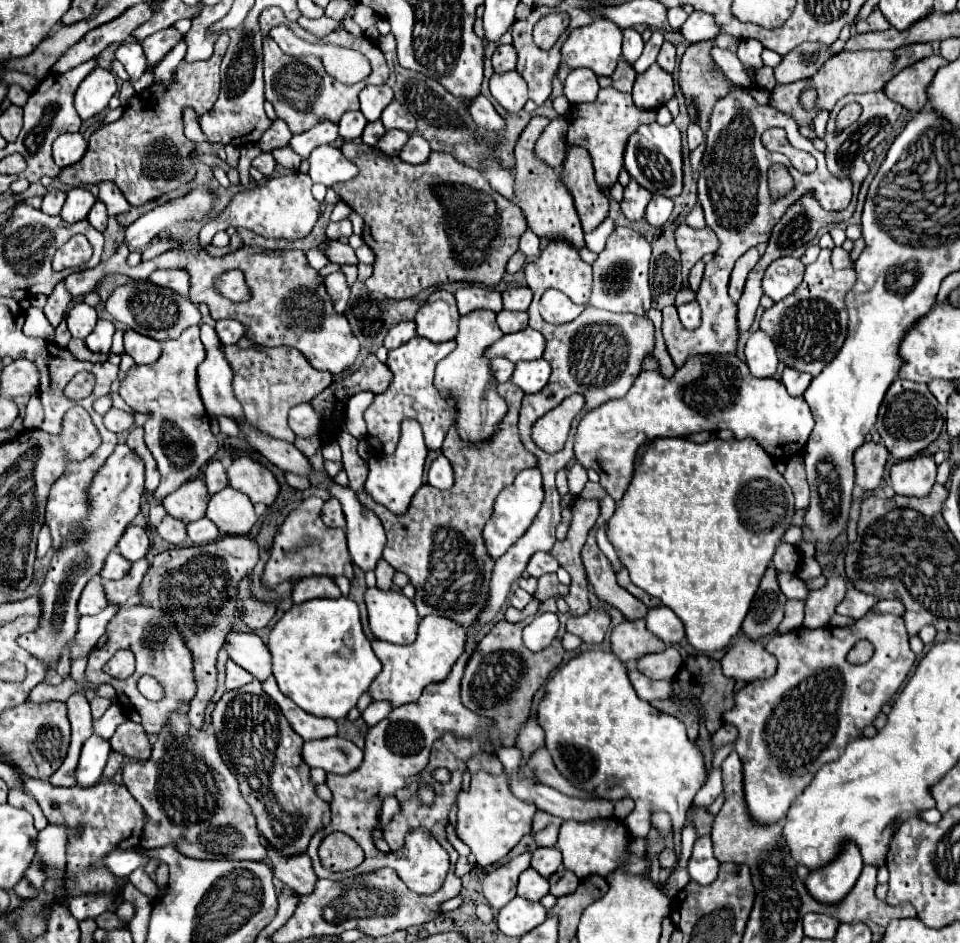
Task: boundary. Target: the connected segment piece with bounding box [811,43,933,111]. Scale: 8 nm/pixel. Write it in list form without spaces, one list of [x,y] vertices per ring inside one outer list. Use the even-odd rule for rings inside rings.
[[[915,43],[915,45],[905,45],[895,51],[841,51],[833,55],[811,79],[811,83],[817,87],[819,99],[817,99],[817,109],[827,109],[831,111],[833,105],[845,97],[847,93],[867,93],[873,89],[883,89],[883,85],[897,75],[901,69],[907,65],[913,65],[915,61],[929,57],[933,53],[931,43]]]

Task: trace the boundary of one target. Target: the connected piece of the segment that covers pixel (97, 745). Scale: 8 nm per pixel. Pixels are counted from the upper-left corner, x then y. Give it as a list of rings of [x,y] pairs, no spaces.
[[[91,735],[83,749],[81,749],[81,757],[79,757],[79,765],[75,769],[75,781],[77,781],[77,787],[93,787],[101,781],[101,773],[105,769],[105,763],[107,763],[107,755],[109,755],[111,747],[109,747],[109,741],[97,737],[97,735]]]

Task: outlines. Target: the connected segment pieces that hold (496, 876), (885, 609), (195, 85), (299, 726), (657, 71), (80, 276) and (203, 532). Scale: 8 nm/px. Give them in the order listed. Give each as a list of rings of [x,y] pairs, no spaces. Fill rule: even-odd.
[[[523,853],[513,861],[509,861],[507,865],[485,875],[483,895],[495,911],[499,911],[505,903],[509,903],[515,897],[517,877],[521,875],[521,871],[529,869],[529,865],[531,865],[531,853]]]
[[[879,601],[879,603],[873,605],[869,611],[871,611],[871,613],[879,613],[879,615],[885,615],[885,613],[903,615],[903,605],[901,605],[899,601]]]
[[[219,35],[213,57],[197,63],[183,61],[177,69],[175,81],[165,87],[163,93],[155,93],[155,85],[143,93],[137,93],[135,99],[129,101],[121,119],[99,127],[91,135],[85,157],[69,169],[63,169],[59,179],[69,187],[113,181],[131,205],[149,203],[167,191],[189,183],[195,177],[195,165],[189,159],[193,143],[183,135],[181,109],[193,107],[199,115],[215,105],[219,95],[219,65],[227,45],[229,35]]]
[[[269,677],[265,683],[263,683],[263,689],[265,693],[281,707],[283,715],[287,717],[287,721],[291,723],[291,727],[305,739],[305,741],[311,741],[311,739],[323,739],[323,737],[331,737],[337,733],[337,725],[333,719],[321,719],[321,717],[315,717],[311,713],[305,713],[301,707],[293,705],[293,701],[289,701],[289,697],[285,697],[279,687],[277,687],[277,681],[273,681],[273,677]]]
[[[657,63],[651,65],[645,73],[639,73],[633,85],[633,103],[639,109],[657,109],[661,105],[665,105],[669,99],[673,97],[673,79],[667,71],[663,71]]]
[[[121,242],[115,245],[113,255],[107,261],[101,261],[93,269],[75,271],[65,279],[71,295],[85,295],[99,283],[99,279],[109,273],[125,273],[133,279],[147,279],[153,271],[159,269],[187,269],[191,275],[191,293],[193,303],[207,303],[213,319],[237,319],[245,325],[245,337],[263,345],[263,347],[281,347],[289,345],[299,349],[307,361],[339,377],[343,371],[351,369],[359,355],[359,341],[353,335],[347,319],[333,311],[329,295],[323,287],[323,277],[309,267],[303,251],[259,251],[251,247],[241,247],[235,253],[223,257],[211,257],[203,249],[199,251],[169,251],[151,261],[143,261],[137,267],[127,267],[129,255],[127,246]],[[235,267],[241,267],[245,281],[251,291],[251,299],[243,303],[233,303],[215,289],[217,277]]]
[[[203,517],[203,519],[187,525],[187,535],[195,545],[207,545],[207,543],[213,543],[219,539],[219,529],[215,527],[213,521]]]

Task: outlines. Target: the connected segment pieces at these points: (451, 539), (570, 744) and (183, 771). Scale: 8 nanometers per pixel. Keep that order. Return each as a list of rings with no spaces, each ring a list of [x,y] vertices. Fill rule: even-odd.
[[[511,381],[497,385],[497,391],[509,407],[501,425],[489,439],[475,445],[463,441],[457,433],[457,427],[453,425],[443,443],[443,455],[455,469],[455,485],[449,491],[421,485],[421,489],[413,495],[413,503],[409,505],[409,513],[405,513],[405,517],[397,517],[387,509],[381,509],[381,505],[373,505],[373,501],[361,493],[361,485],[365,483],[369,471],[367,463],[357,455],[357,441],[347,429],[341,429],[337,437],[337,443],[343,451],[343,467],[349,475],[349,487],[353,487],[359,493],[361,503],[369,505],[369,509],[373,509],[383,521],[387,533],[383,559],[397,571],[409,575],[411,583],[417,589],[413,601],[419,617],[441,615],[457,621],[463,627],[473,625],[481,605],[485,605],[487,585],[493,571],[493,559],[489,559],[485,553],[481,537],[483,525],[491,517],[493,503],[501,489],[511,485],[517,473],[523,469],[535,467],[535,457],[525,451],[517,433],[519,407],[525,393]]]
[[[585,651],[569,659],[557,673],[547,681],[545,695],[539,703],[537,721],[545,731],[545,747],[553,757],[557,771],[571,781],[577,789],[609,799],[619,801],[631,797],[635,801],[635,811],[629,815],[629,831],[635,837],[644,838],[650,830],[652,811],[665,811],[673,823],[673,849],[677,859],[681,855],[681,829],[677,829],[677,819],[683,821],[695,793],[705,783],[705,763],[703,755],[695,743],[687,739],[685,725],[673,717],[655,711],[647,701],[639,699],[629,677],[627,667],[613,653],[605,651]]]
[[[183,705],[177,713],[173,713],[169,721],[169,729],[165,729],[165,733],[157,737],[149,761],[125,765],[125,787],[149,815],[149,823],[145,827],[145,835],[141,837],[141,845],[153,849],[171,845],[179,853],[191,859],[237,859],[237,861],[261,859],[263,861],[265,847],[261,847],[259,843],[255,817],[239,793],[237,779],[233,777],[233,773],[217,753],[217,737],[207,735],[205,731],[191,729],[189,723],[185,721],[187,707],[189,705]]]

